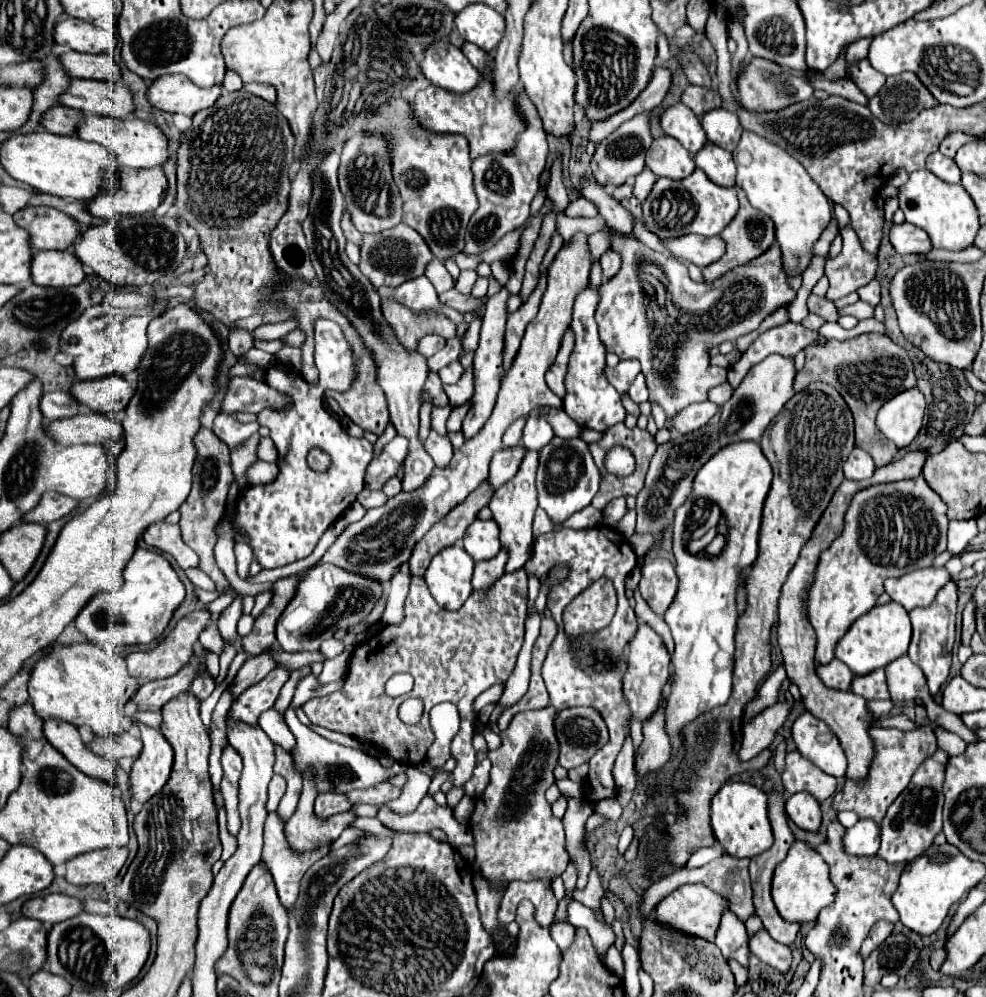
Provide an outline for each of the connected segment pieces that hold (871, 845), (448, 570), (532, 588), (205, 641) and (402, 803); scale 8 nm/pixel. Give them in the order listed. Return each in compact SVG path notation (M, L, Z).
M862 818L852 828L846 830L844 848L848 850L848 854L872 856L878 852L878 846L880 846L880 826L874 820Z
M452 546L432 558L424 580L440 606L446 610L458 610L472 594L472 570L472 556L466 554L462 546Z
M528 576L528 612L532 612L534 608L534 600L538 596L538 590L540 590L540 582L536 576Z
M210 622L208 624L208 630L204 630L204 634L200 634L200 644L204 646L204 648L208 648L208 650L212 650L214 654L222 654L222 650L224 650L224 642L222 642L222 638L220 638L220 632L218 632L218 628L216 628L216 622Z
M412 766L406 770L406 774L408 774L408 782L402 788L402 796L388 802L388 806L398 814L408 814L408 812L416 810L420 800L428 794L428 786L430 786L430 778L426 774L414 770Z

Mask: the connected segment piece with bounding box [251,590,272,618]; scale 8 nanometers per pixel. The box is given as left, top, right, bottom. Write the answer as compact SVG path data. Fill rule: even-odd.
M268 590L268 592L260 592L260 594L256 596L256 604L254 604L254 610L251 612L252 618L262 616L262 612L268 608L270 600L272 600L272 592L270 592L270 590Z

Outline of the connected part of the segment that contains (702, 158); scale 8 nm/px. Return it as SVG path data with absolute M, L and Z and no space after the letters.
M708 144L704 146L704 150L700 150L700 154L696 154L694 158L696 166L702 168L706 172L706 176L724 188L732 188L736 182L736 164L730 152L722 150L716 144Z

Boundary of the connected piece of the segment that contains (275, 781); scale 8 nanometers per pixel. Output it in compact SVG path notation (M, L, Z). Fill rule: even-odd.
M274 774L270 780L270 788L268 788L268 806L266 806L268 812L276 812L278 802L284 796L284 790L286 790L286 780L282 776Z

